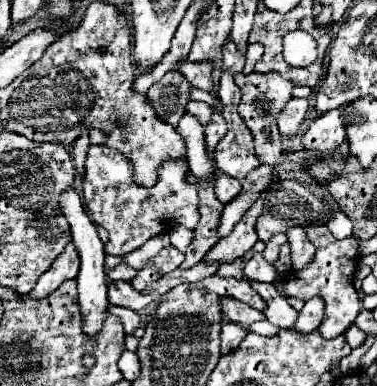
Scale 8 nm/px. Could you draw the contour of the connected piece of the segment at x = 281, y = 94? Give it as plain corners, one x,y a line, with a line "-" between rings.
267,72
267,74
235,74
235,84
241,88
241,104
239,104
239,114
245,120
245,124
249,126
249,130
255,136
255,154
263,164
271,164
275,170
279,168
281,160
283,160
283,142
281,142
281,134
277,130
277,116
279,112
285,108
285,104
291,100
291,90
293,84
285,78
281,78
281,74
277,72

